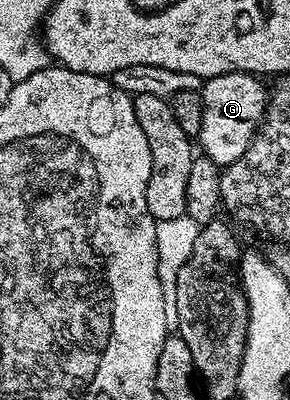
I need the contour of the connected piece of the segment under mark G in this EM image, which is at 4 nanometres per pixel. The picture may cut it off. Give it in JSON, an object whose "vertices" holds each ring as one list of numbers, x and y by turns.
{"vertices":[[231,72,204,80,200,97,202,98,202,124,198,137,198,148,218,166,238,162,256,135,264,110,268,103,268,92,259,84,251,72]]}

